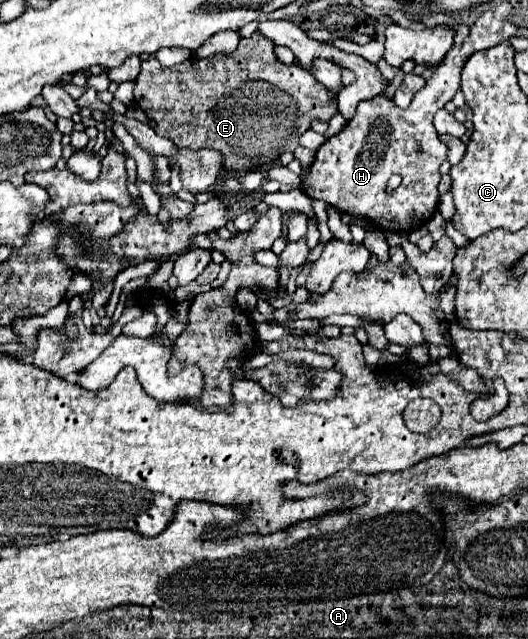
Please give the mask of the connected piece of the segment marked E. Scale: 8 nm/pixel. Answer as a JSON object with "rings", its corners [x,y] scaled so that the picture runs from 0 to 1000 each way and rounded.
{"rings":[[[491,49],[475,61],[456,61],[438,86],[403,86],[392,92],[362,89],[328,105],[309,105],[294,89],[282,89],[267,99],[267,111],[256,124],[256,161],[282,186],[294,186],[297,211],[324,218],[331,230],[358,230],[362,236],[392,230],[411,233],[426,246],[430,264],[456,268],[475,258],[525,252],[540,236],[559,236],[566,214],[585,202],[589,186],[623,189],[638,174],[623,142],[563,99],[532,99],[521,86],[521,70]]]}

